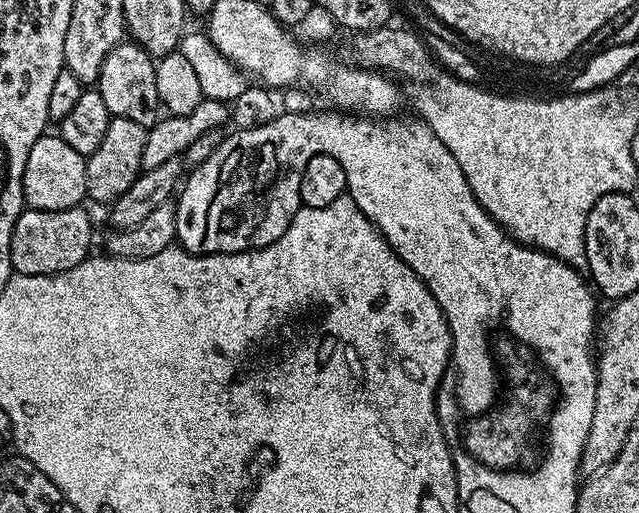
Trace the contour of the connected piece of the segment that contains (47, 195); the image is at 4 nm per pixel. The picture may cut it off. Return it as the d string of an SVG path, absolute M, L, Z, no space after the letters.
M45 133L34 141L34 149L30 149L30 157L26 157L24 170L24 202L33 211L61 211L81 206L85 202L86 159L74 153L66 141L62 141L59 133Z

